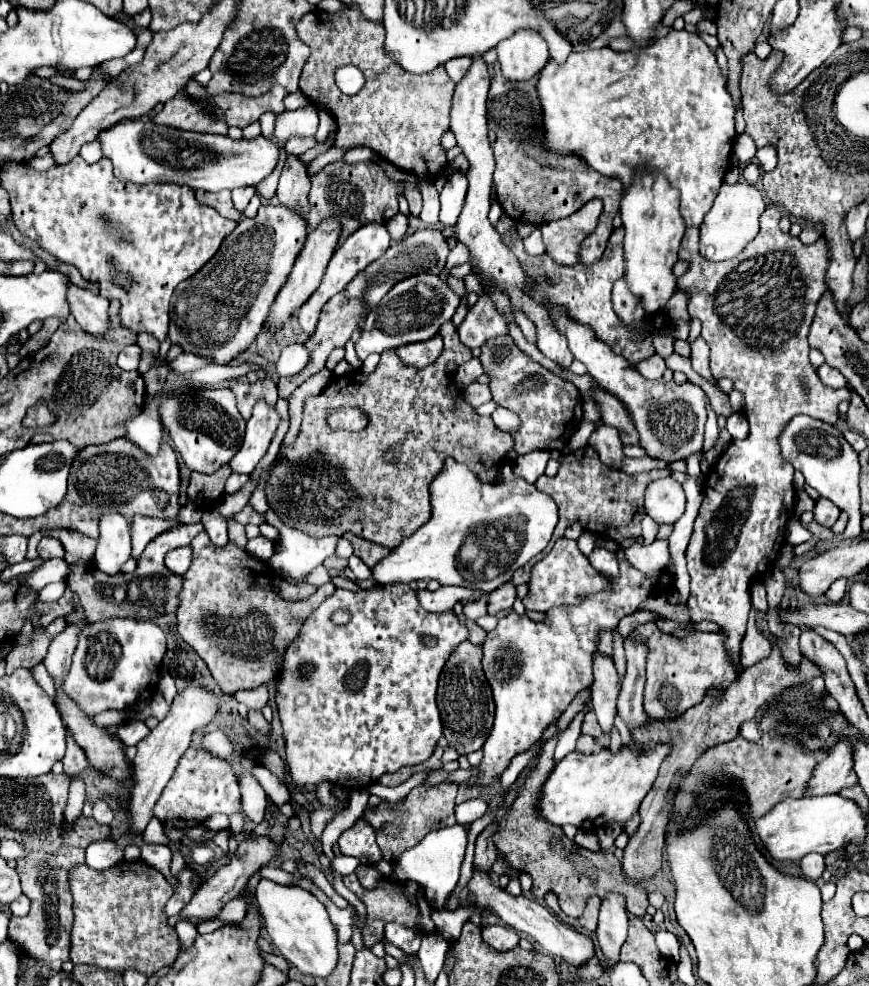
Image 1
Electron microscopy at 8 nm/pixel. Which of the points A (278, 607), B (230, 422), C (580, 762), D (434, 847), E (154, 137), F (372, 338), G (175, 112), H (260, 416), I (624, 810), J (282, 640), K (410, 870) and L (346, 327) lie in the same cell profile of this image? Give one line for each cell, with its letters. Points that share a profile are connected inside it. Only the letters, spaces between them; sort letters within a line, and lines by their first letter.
A J
B
C I
D K
E
F
G
H
L

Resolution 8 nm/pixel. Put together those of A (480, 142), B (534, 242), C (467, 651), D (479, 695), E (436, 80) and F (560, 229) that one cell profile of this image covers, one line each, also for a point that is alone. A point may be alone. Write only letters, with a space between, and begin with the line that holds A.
A
B
C D
E
F

